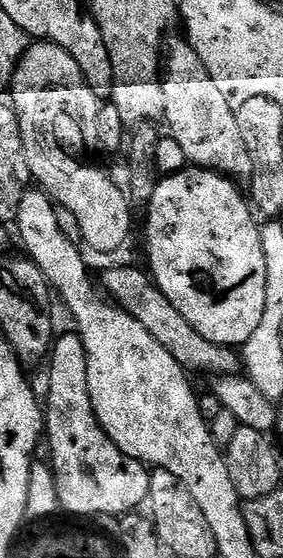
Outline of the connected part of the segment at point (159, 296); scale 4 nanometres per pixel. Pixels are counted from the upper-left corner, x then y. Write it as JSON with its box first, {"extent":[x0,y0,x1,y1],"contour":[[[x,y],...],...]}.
{"extent":[102,265,242,378],"contour":[[[120,265],[117,269],[106,270],[104,285],[102,281],[103,292],[130,316],[138,319],[138,323],[142,323],[142,327],[146,327],[146,331],[150,331],[150,335],[154,335],[154,339],[158,339],[158,343],[162,343],[162,347],[166,347],[166,351],[174,355],[174,359],[184,370],[193,374],[216,373],[217,378],[237,376],[242,369],[241,354],[235,348],[210,343],[210,339],[198,335],[198,331],[194,331],[194,327],[190,327],[186,319],[182,319],[182,311],[178,311],[178,307],[174,307],[174,303],[166,299],[151,276],[141,269],[135,269],[132,265]]]}

